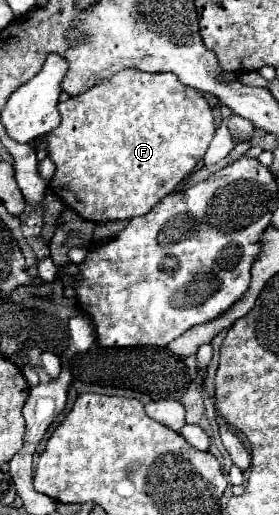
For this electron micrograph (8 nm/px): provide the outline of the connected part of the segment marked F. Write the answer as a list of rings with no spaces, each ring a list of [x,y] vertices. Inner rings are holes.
[[[124,70],[118,72],[110,82],[102,82],[78,96],[72,96],[66,102],[58,104],[58,112],[62,116],[62,122],[56,130],[52,130],[50,134],[44,136],[44,140],[48,142],[48,156],[52,158],[52,162],[56,164],[56,178],[52,180],[52,190],[62,198],[62,202],[66,206],[70,206],[72,210],[76,210],[82,218],[92,220],[92,222],[110,222],[110,220],[130,220],[134,216],[144,216],[146,212],[152,210],[152,206],[162,200],[162,196],[170,194],[178,182],[182,182],[184,176],[188,176],[194,166],[204,158],[206,148],[212,142],[214,136],[214,118],[210,114],[210,106],[204,100],[202,92],[182,84],[174,74],[148,74],[148,72],[138,72],[138,70]]]

